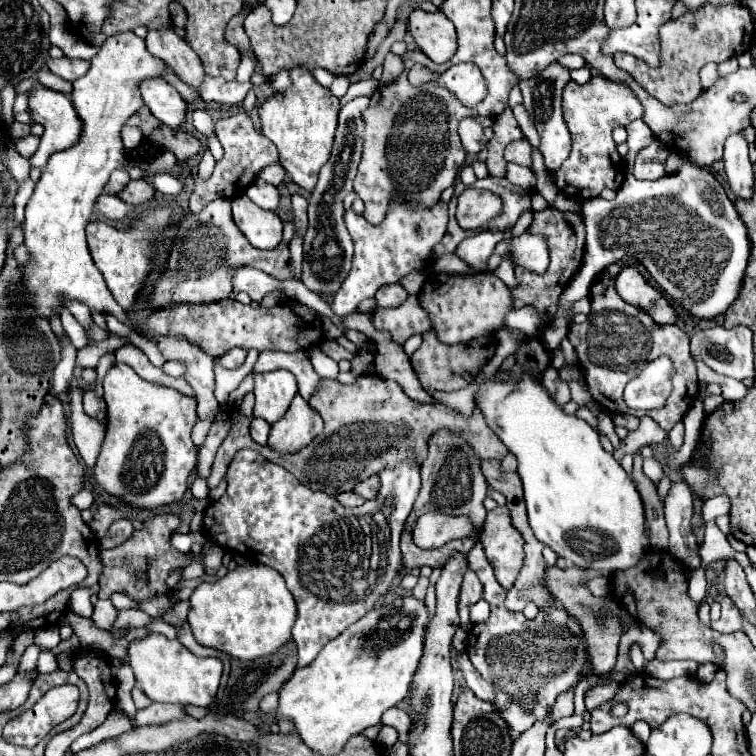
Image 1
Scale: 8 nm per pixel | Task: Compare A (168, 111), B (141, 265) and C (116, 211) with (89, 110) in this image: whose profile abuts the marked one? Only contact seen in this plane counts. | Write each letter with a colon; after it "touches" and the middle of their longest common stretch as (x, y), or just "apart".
A: touches (141, 81)
B: touches (98, 268)
C: touches (96, 202)

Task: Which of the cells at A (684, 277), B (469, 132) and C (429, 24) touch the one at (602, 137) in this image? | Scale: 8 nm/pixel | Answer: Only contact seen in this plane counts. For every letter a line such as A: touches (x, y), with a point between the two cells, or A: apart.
A: touches (622, 182)
B: apart
C: apart

